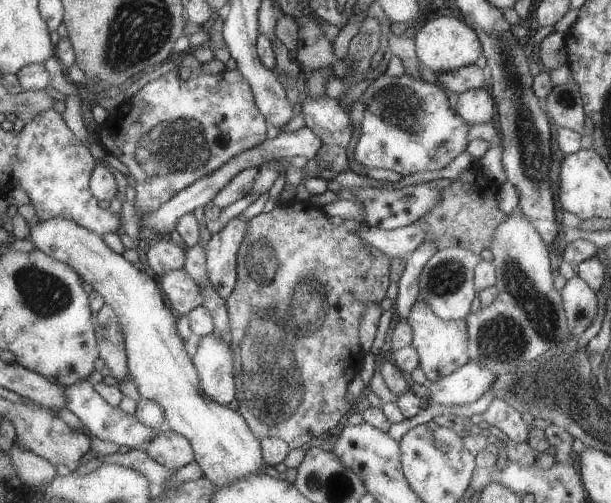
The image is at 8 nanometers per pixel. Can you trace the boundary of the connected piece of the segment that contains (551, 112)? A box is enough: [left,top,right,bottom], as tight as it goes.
[544,81,592,149]

